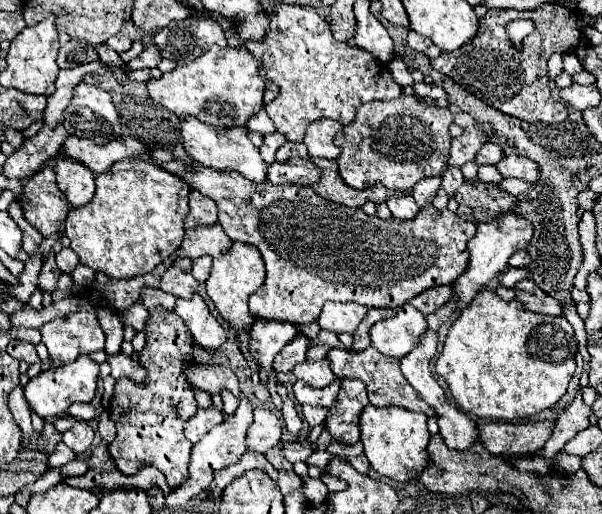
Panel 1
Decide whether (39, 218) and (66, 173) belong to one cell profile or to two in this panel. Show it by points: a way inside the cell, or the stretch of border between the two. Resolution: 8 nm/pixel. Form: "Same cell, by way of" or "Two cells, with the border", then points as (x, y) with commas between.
Two cells, with the border (53, 164), (56, 171), (57, 185), (59, 186), (59, 189), (63, 191), (64, 198), (67, 198), (68, 204), (72, 206), (72, 208)

